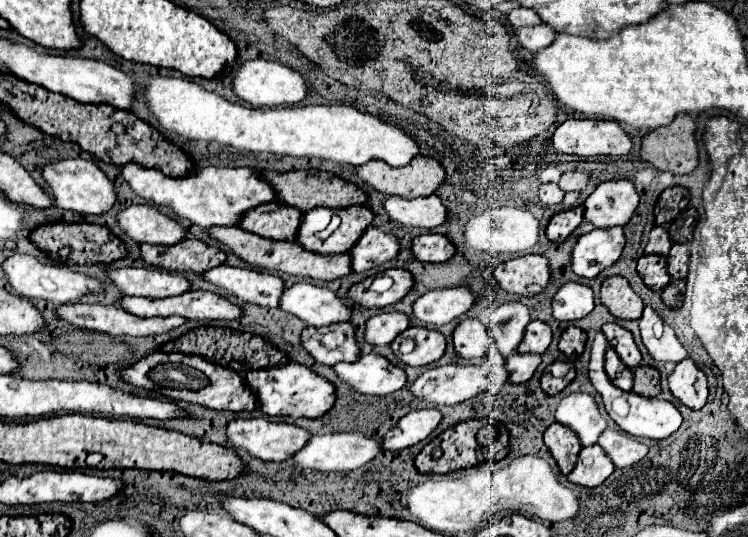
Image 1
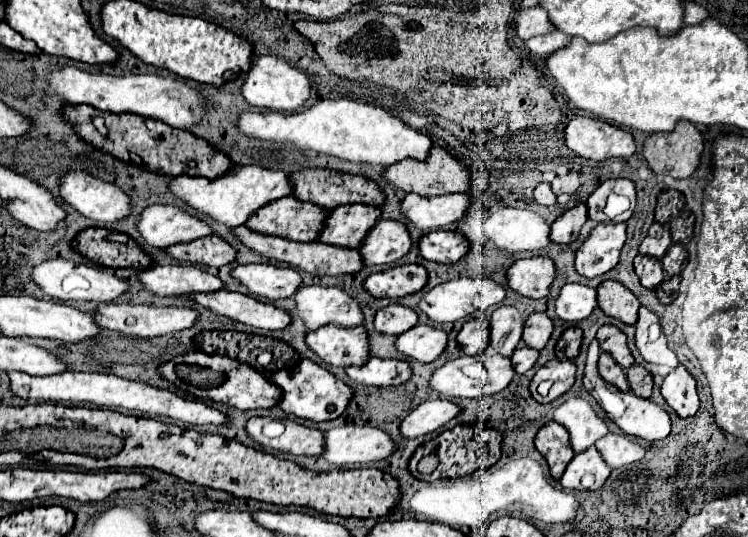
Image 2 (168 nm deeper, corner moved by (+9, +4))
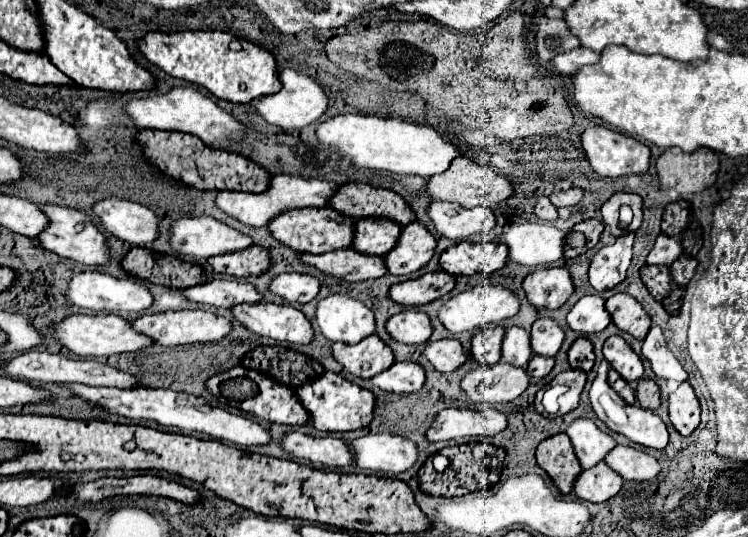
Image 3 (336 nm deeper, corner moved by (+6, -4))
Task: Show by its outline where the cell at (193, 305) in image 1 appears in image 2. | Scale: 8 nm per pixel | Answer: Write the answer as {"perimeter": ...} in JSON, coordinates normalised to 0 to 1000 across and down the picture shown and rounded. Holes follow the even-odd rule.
{"perimeter":[[[301,538],[285,546],[255,546],[253,557],[290,587],[301,587],[311,598],[344,609],[344,613],[376,613],[386,605],[386,587],[360,564],[349,564],[333,549],[309,546]]]}

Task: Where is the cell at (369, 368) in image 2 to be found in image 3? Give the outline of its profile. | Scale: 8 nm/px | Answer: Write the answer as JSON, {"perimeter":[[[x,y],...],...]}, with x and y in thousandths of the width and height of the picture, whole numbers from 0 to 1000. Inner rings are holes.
{"perimeter":[[[527,676],[521,687],[497,702],[497,713],[524,732],[553,732],[561,728],[570,709],[570,695],[559,676]]]}

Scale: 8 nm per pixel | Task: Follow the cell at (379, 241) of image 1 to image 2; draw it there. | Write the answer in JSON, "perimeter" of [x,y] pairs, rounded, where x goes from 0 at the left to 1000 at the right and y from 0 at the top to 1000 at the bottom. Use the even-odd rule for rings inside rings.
{"perimeter":[[[507,412],[480,456],[488,493],[512,493],[536,482],[549,460],[547,430],[536,412]]]}

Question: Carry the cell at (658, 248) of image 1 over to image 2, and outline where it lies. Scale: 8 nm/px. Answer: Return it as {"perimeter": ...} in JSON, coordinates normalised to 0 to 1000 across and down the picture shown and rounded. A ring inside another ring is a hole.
{"perimeter":[[[873,415],[865,441],[860,445],[860,453],[854,456],[854,471],[857,475],[870,475],[884,482],[892,467],[892,460],[897,456],[897,434],[889,419],[884,415]]]}

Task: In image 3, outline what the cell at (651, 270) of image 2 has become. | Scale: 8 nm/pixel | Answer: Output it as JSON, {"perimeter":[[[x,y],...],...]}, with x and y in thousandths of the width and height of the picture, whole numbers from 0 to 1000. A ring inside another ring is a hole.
{"perimeter":[[[861,493],[856,501],[858,508],[858,523],[864,531],[864,538],[869,542],[869,549],[880,561],[885,561],[893,546],[896,546],[896,501],[893,497],[880,497],[880,493]]]}

